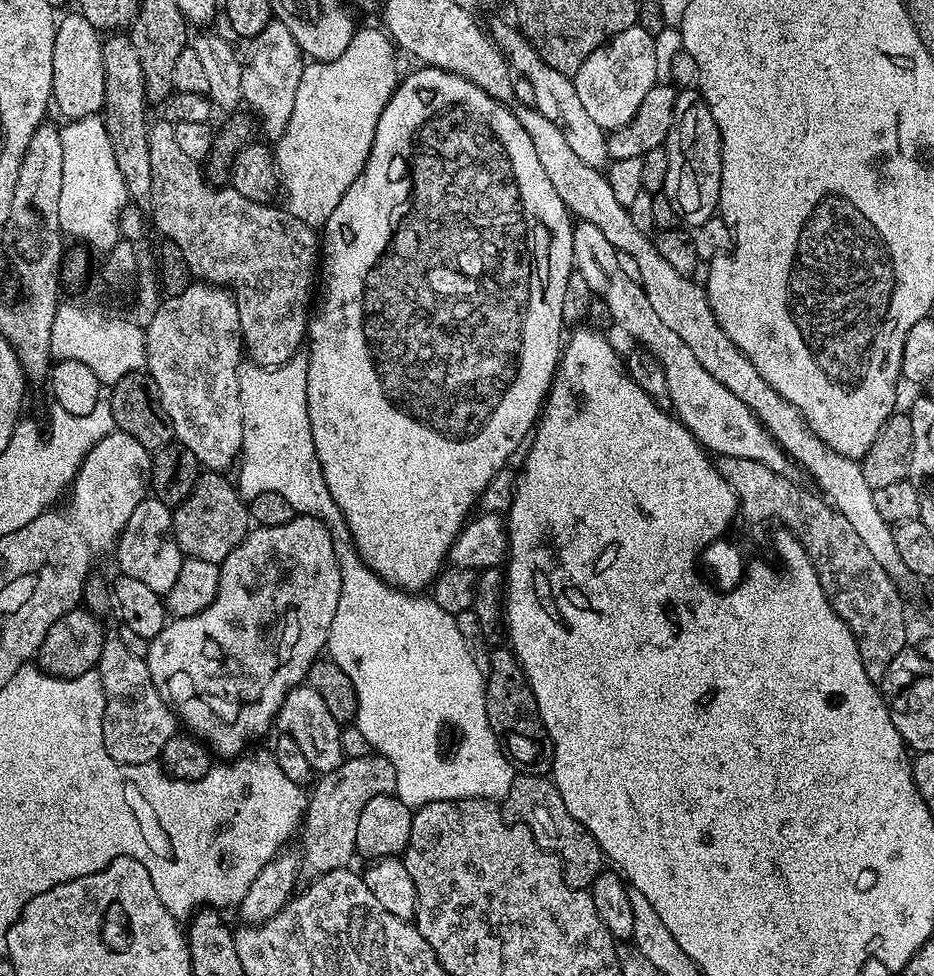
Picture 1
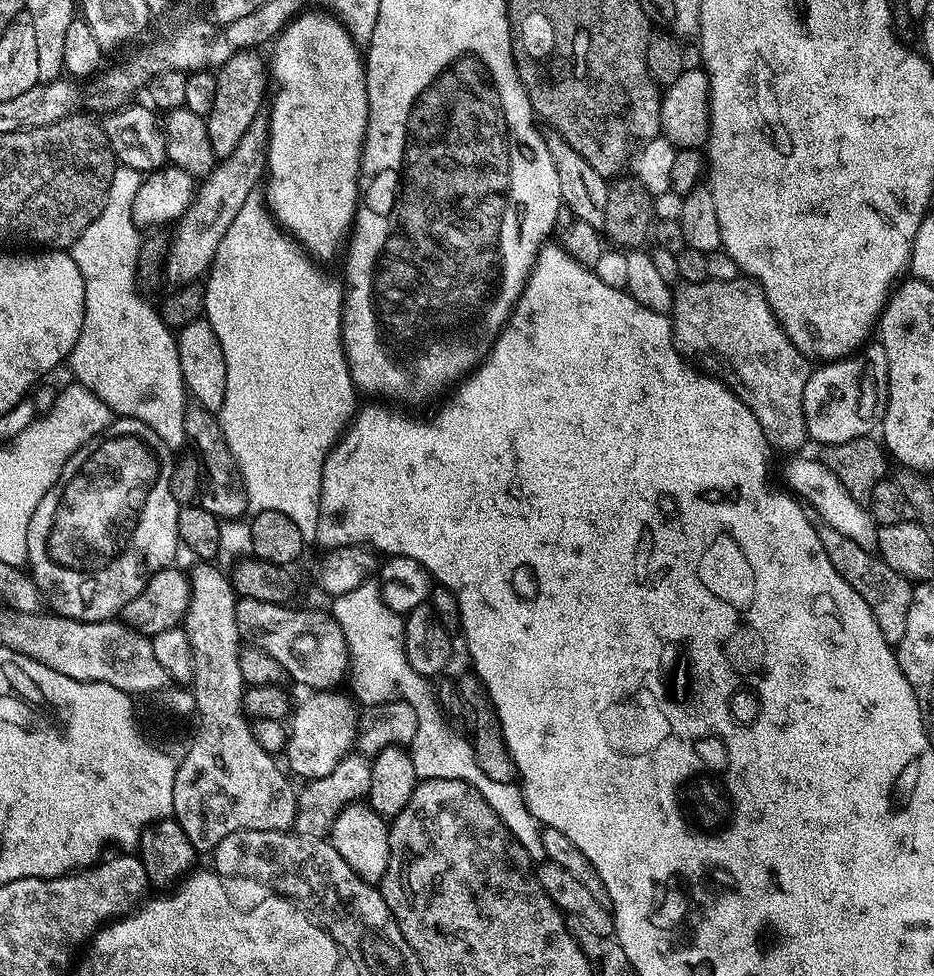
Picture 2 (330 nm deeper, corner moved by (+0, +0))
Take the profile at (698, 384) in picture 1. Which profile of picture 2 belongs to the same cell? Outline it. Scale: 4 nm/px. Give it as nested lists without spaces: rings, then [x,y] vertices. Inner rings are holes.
[[[804,454],[793,455],[796,457],[784,464],[784,480],[793,488],[791,491],[797,497],[800,495],[799,499],[805,505],[808,503],[807,507],[813,513],[816,511],[823,523],[834,526],[834,530],[838,530],[838,534],[846,534],[846,538],[850,538],[863,549],[875,551],[878,525],[873,520],[872,513],[861,501],[850,498],[850,490],[846,490],[846,486],[842,486],[842,482],[838,482],[838,474],[834,474],[834,470],[830,470],[823,459],[807,460],[806,457],[800,455]]]

